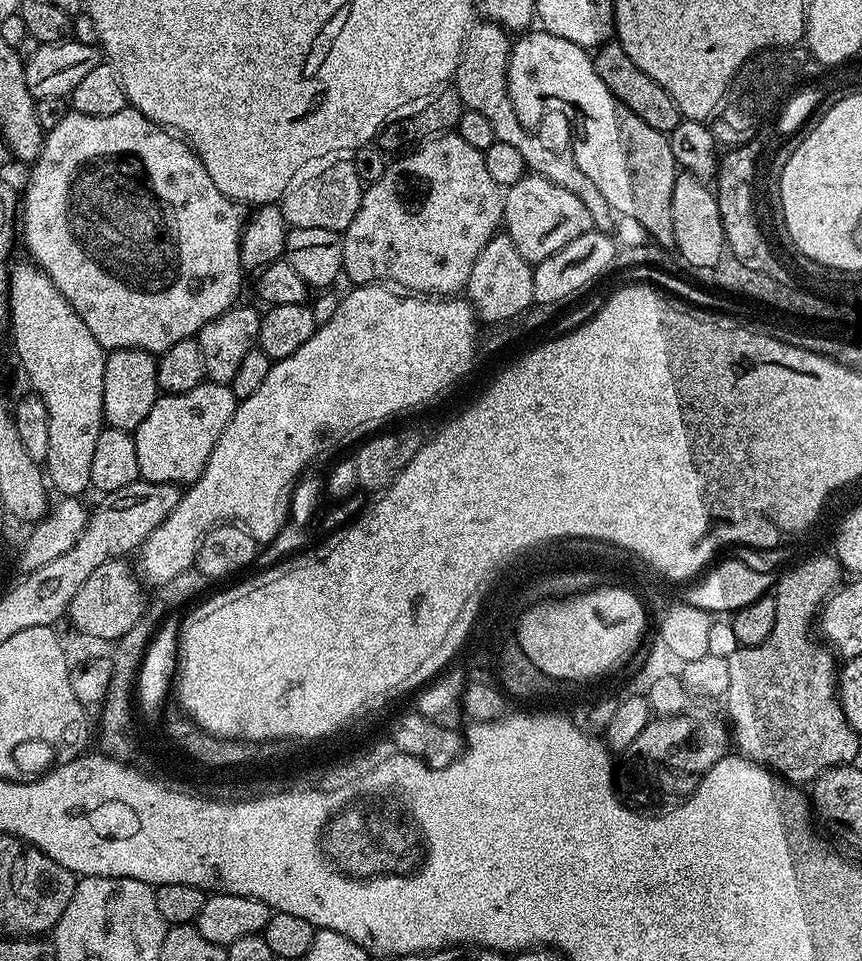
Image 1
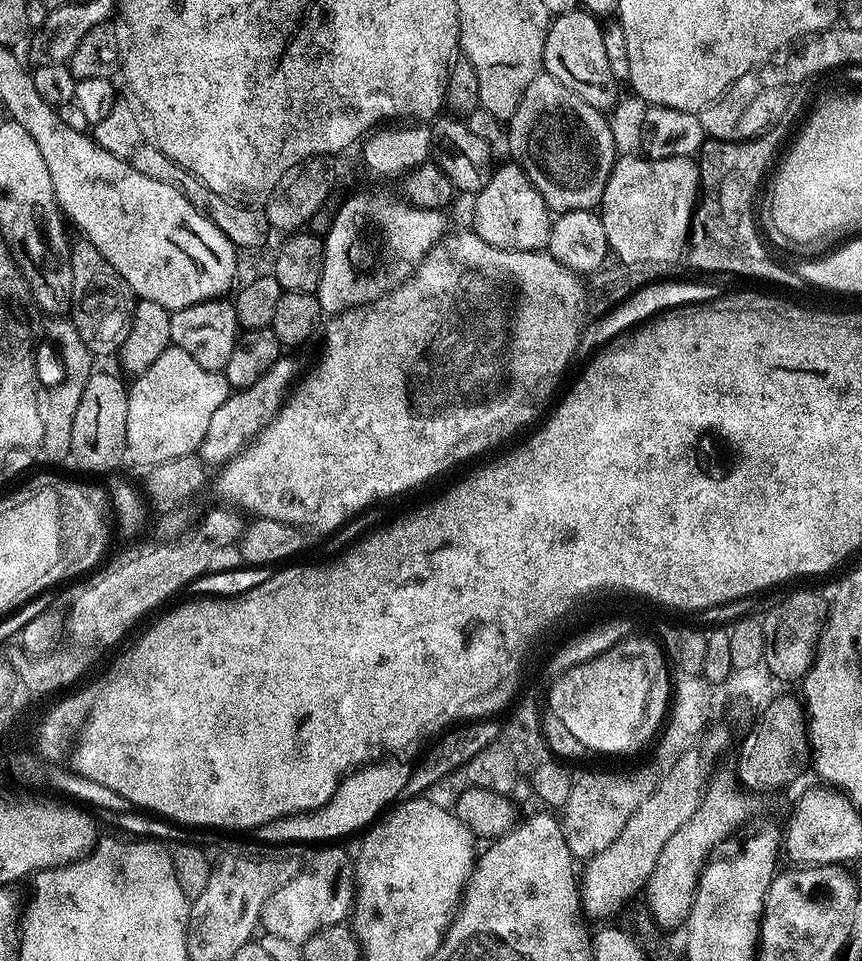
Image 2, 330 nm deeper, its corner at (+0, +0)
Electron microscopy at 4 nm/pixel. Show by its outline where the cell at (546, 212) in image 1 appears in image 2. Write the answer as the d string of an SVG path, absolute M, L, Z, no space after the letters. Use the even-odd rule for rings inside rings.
M543 70L534 78L534 82L530 82L530 86L526 86L526 94L522 94L518 110L514 110L511 120L507 121L507 144L512 151L511 159L520 165L538 194L542 194L548 209L556 214L595 209L604 193L608 175L612 173L618 159L609 117L601 109L590 106L590 102L582 102L574 90L566 90L558 78Z

